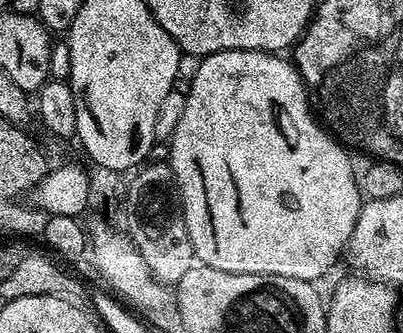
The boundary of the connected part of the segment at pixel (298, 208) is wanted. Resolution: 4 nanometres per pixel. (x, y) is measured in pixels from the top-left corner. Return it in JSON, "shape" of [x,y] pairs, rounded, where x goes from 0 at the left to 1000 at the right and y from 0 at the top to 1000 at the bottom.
{"shape":[[[546,153],[506,168],[491,189],[499,192],[469,249],[469,288],[462,291],[459,312],[449,321],[449,348],[429,381],[429,420],[419,429],[414,468],[419,505],[439,547],[434,571],[449,601],[449,628],[459,640],[464,700],[474,712],[486,787],[553,808],[563,820],[680,826],[787,844],[794,826],[811,823],[834,796],[844,766],[849,775],[881,688],[881,664],[896,637],[901,589],[881,514],[876,526],[868,456],[782,354],[767,318],[767,291],[757,282],[757,246],[715,174],[665,153]]]}

